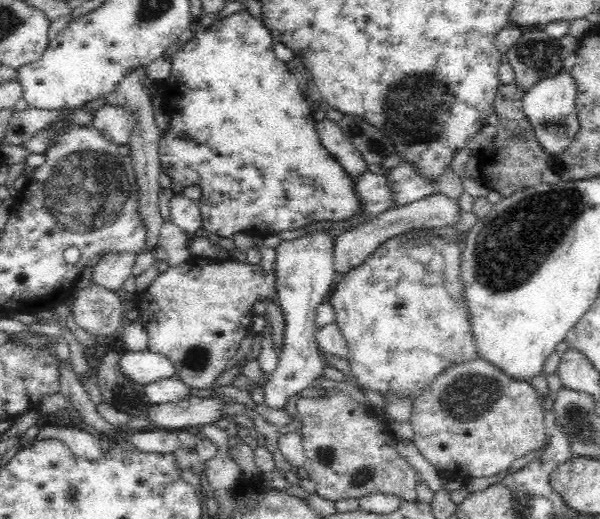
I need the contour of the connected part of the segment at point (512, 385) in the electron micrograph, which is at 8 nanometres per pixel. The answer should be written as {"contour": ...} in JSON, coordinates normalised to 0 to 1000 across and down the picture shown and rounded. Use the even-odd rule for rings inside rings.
{"contour":[[[802,690],[787,692],[785,696],[768,696],[763,701],[748,703],[748,711],[742,711],[735,723],[727,723],[722,734],[715,734],[715,742],[708,742],[697,763],[690,769],[683,817],[692,832],[690,854],[702,877],[728,904],[735,923],[760,925],[765,929],[778,927],[785,921],[818,919],[843,908],[858,884],[865,884],[882,873],[902,863],[910,854],[910,821],[907,815],[907,775],[908,763],[895,755],[885,738],[878,734],[848,732],[832,711],[823,707],[820,699],[810,699]]]}

